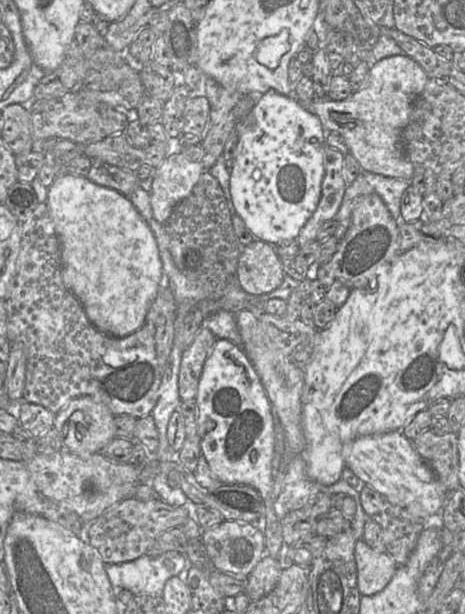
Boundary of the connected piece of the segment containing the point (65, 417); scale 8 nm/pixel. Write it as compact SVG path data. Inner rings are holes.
M80 396L70 400L55 414L54 427L66 450L77 455L91 455L101 453L101 450L116 437L114 417L104 403L90 396Z

